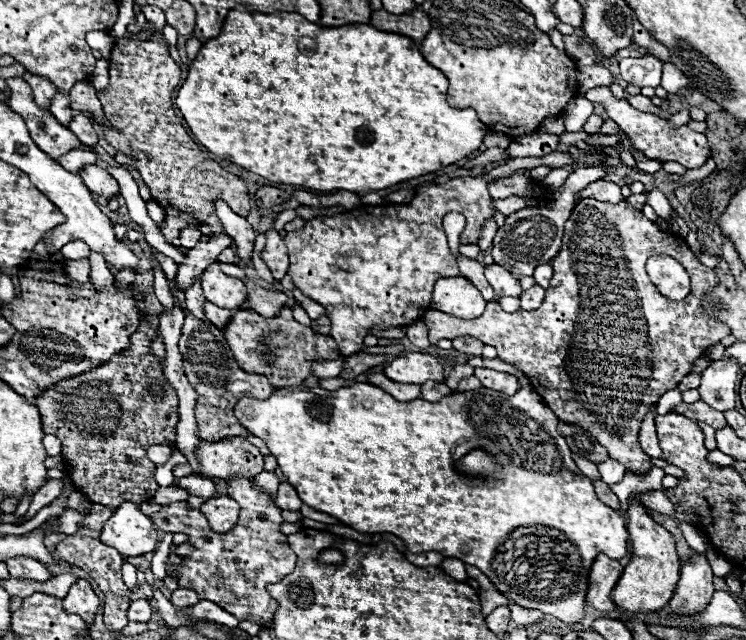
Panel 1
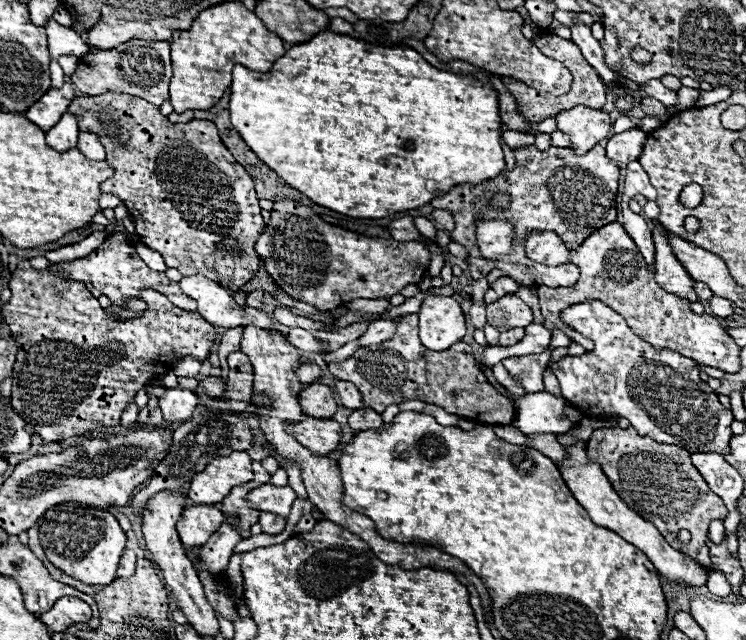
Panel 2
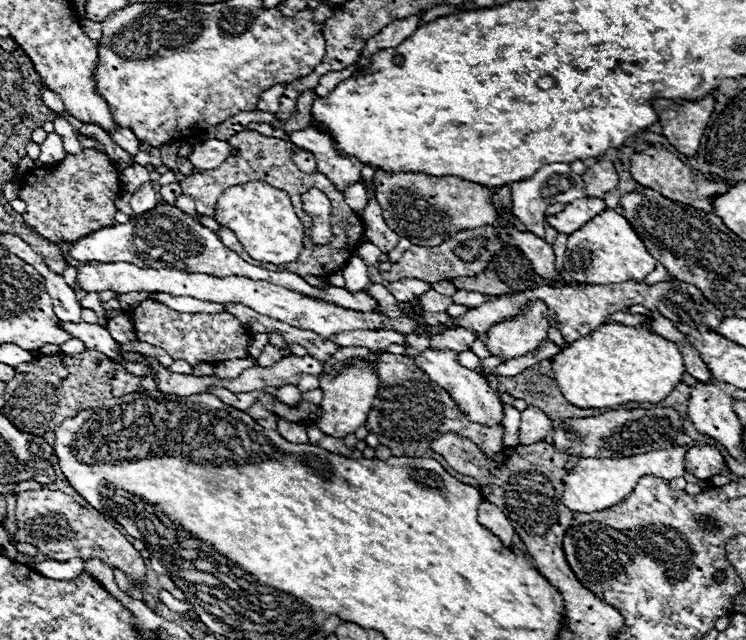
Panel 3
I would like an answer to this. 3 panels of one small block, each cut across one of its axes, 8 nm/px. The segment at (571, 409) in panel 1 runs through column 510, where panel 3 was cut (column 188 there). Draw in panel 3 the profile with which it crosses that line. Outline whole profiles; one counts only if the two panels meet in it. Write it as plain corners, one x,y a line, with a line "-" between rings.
144,300
140,306
130,310
130,318
134,322
134,334
138,340
160,346
174,360
186,360
190,366
198,366
200,362
216,364
230,358
248,358
248,330
227,312
176,312
156,300

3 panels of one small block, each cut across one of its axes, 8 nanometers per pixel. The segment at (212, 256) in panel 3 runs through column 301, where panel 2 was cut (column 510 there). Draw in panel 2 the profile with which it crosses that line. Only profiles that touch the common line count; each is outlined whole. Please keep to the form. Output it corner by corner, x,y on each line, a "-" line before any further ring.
502,276
502,278
498,278
498,280
492,284
492,290
494,290
498,296
502,296
502,294
514,294
518,288
520,288
520,286
518,286
510,276

